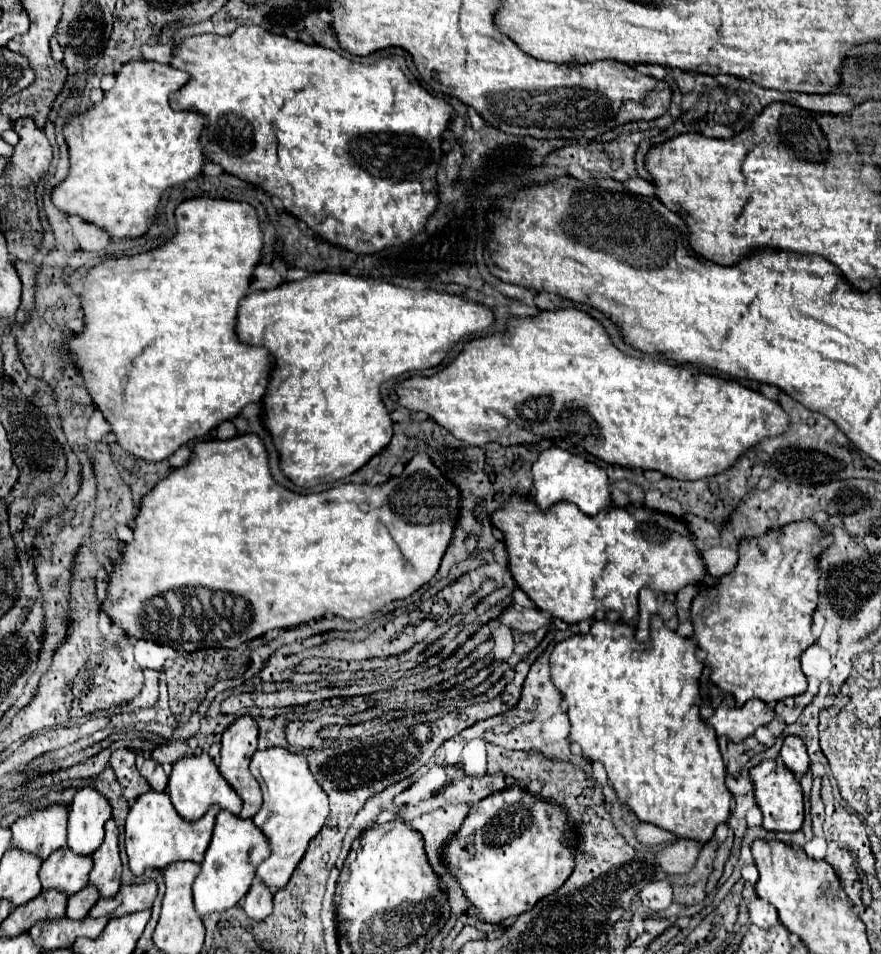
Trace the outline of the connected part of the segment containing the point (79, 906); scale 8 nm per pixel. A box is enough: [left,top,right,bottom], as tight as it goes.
[66,884,100,920]

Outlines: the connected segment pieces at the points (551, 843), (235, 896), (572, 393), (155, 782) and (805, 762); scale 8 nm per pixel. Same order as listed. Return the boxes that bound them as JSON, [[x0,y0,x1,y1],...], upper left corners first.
[[444,784,576,924],[194,810,270,916],[396,308,788,480],[136,754,168,792],[780,734,810,776]]

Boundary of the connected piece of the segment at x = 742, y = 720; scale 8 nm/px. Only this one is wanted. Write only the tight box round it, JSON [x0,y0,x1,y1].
[708,700,774,742]

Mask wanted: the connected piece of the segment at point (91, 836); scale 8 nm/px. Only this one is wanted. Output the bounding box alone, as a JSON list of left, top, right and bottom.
[68,786,112,854]

